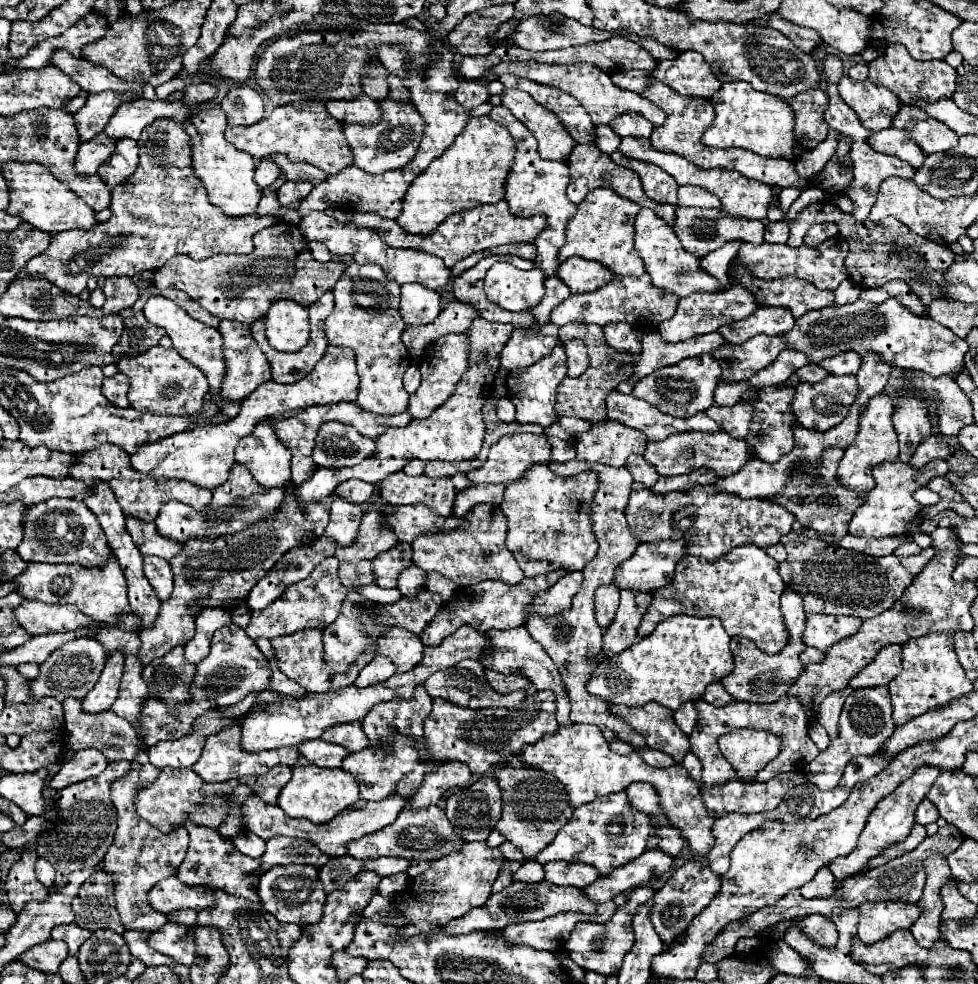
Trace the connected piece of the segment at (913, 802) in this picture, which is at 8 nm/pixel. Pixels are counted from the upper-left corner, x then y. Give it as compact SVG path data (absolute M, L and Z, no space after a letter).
M921 765L921 767L915 769L915 773L913 773L909 779L905 779L905 781L893 791L893 795L883 797L881 803L877 803L875 809L871 811L871 815L867 817L867 825L865 825L865 829L863 829L863 833L861 833L861 837L859 837L857 847L853 849L853 853L847 855L845 859L835 859L833 863L829 863L829 869L833 871L833 875L835 875L837 879L851 877L851 875L863 871L863 869L865 869L865 863L867 863L871 857L879 855L883 847L887 847L889 843L897 843L897 841L905 839L905 837L909 835L913 823L915 823L915 809L917 809L917 805L925 799L925 795L929 793L931 785L935 783L935 779L937 779L939 775L941 775L941 769L939 769L939 767Z

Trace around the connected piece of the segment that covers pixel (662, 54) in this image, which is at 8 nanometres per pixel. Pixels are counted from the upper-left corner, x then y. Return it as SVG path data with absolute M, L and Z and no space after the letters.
M639 37L639 45L643 49L647 49L657 61L661 61L661 59L675 59L675 55L679 55L679 51L673 51L671 47L665 47L665 45L657 43L657 39L651 39L651 37Z

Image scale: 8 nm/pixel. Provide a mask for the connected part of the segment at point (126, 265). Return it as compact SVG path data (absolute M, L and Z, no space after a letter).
M157 119L145 127L137 145L139 145L139 165L133 177L111 193L111 219L93 227L93 231L63 231L61 235L53 235L51 245L41 255L35 255L27 267L17 275L45 275L53 279L61 291L69 291L79 295L87 287L87 277L111 277L111 275L127 275L135 277L145 269L161 269L173 255L187 253L195 259L205 259L217 253L235 253L249 255L253 251L253 235L265 227L271 227L279 221L279 217L269 219L267 215L245 215L245 217L229 217L219 207L209 203L207 191L201 179L195 175L193 157L191 157L191 135L185 131L187 121L173 119Z

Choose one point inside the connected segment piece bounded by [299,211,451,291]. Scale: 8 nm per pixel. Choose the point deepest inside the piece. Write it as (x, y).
(402, 265)

